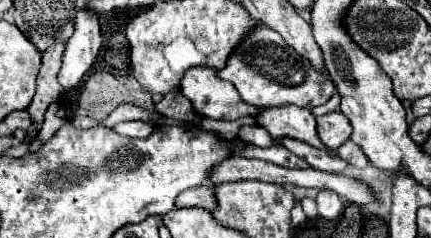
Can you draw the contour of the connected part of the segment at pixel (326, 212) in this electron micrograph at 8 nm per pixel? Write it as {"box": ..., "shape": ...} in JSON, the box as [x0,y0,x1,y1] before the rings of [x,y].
{"box":[317,191,345,219],"shape":[[[319,191],[317,207],[323,219],[335,219],[345,209],[345,203],[343,199],[339,199],[339,195],[335,195],[335,191]]]}

